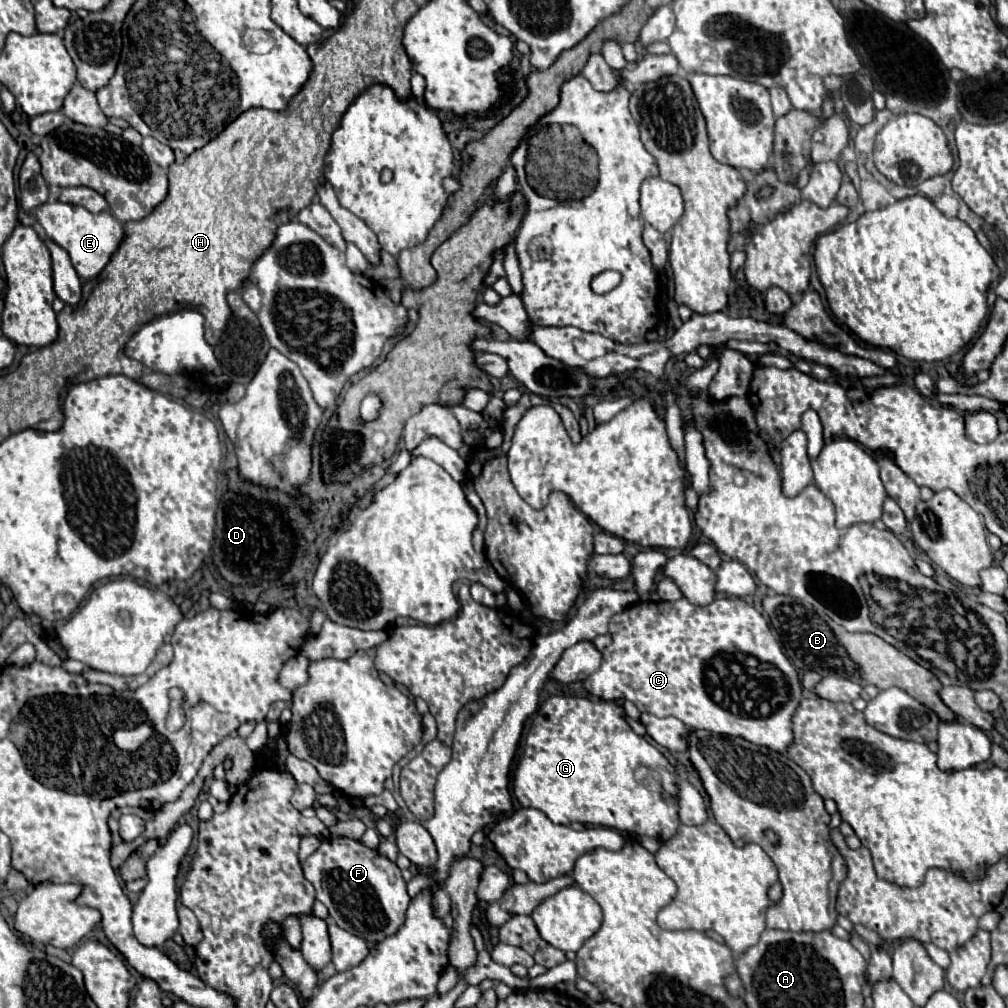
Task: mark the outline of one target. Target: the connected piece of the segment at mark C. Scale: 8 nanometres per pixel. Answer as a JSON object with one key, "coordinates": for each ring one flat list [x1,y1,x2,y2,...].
{"coordinates":[[718,597,714,599,710,605,706,607,698,607,692,605,688,599,678,599,678,601,660,601,660,603,652,603,652,601,636,601,636,605,624,609,622,613,618,613,616,617,612,617,610,621,610,635,612,635,612,645,608,645,602,651,602,665,596,673,592,673,586,681,584,687,588,693,600,697,600,699,624,699,624,701,632,701,640,713,652,713,656,717,676,717,680,719,684,725,688,725,690,729,706,729,712,733,720,733,720,735,730,735,730,737,742,737,754,745,764,745,772,751,778,753,786,753,788,747,792,745,794,737,792,737,792,715,798,709,800,701,802,701,802,685,798,685,798,673,794,669,794,665,788,661,788,657,782,653,778,641,774,639,766,619,746,601,738,599,738,597]]}

